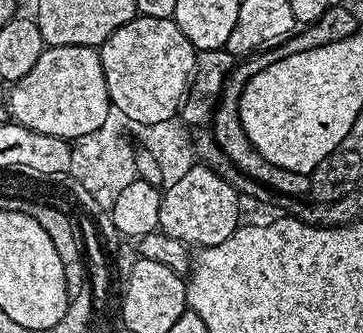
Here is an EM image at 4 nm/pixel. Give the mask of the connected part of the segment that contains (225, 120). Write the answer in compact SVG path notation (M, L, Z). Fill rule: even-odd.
M267 50L257 51L243 61L237 62L226 81L224 92L220 95L220 104L216 106L216 114L212 116L210 134L222 149L222 153L226 153L226 157L230 157L230 161L234 161L234 165L238 165L242 173L246 173L246 177L254 177L254 181L266 185L280 197L292 191L297 191L301 195L306 189L308 176L290 169L275 167L270 161L266 161L266 157L262 157L254 149L250 137L246 137L246 129L242 129L240 98L244 92L244 86L248 84L250 77L254 77L254 73L262 73L262 69L266 69L268 62L270 62L270 55Z

